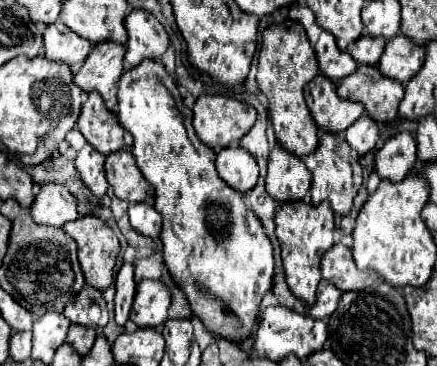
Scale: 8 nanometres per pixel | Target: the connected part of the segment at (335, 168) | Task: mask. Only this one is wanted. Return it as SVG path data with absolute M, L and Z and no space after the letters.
M323 132L319 138L319 146L315 152L303 158L305 166L313 172L313 184L311 184L311 204L319 204L323 200L331 202L331 208L335 214L347 214L353 206L353 198L359 188L353 186L351 182L351 164L349 160L341 154L341 138L333 132Z

